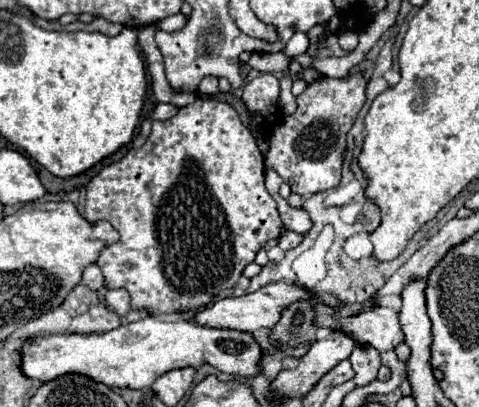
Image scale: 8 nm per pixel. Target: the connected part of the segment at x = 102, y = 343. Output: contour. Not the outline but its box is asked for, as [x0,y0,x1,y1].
[22,315,264,389]

